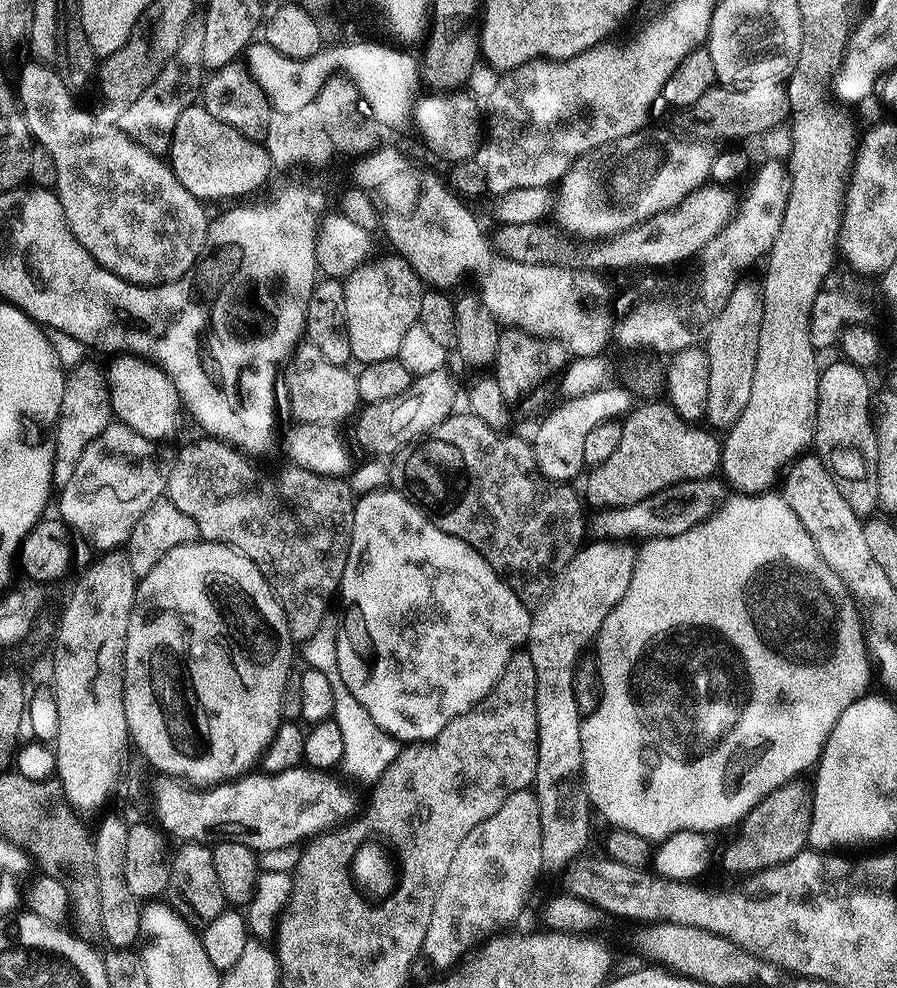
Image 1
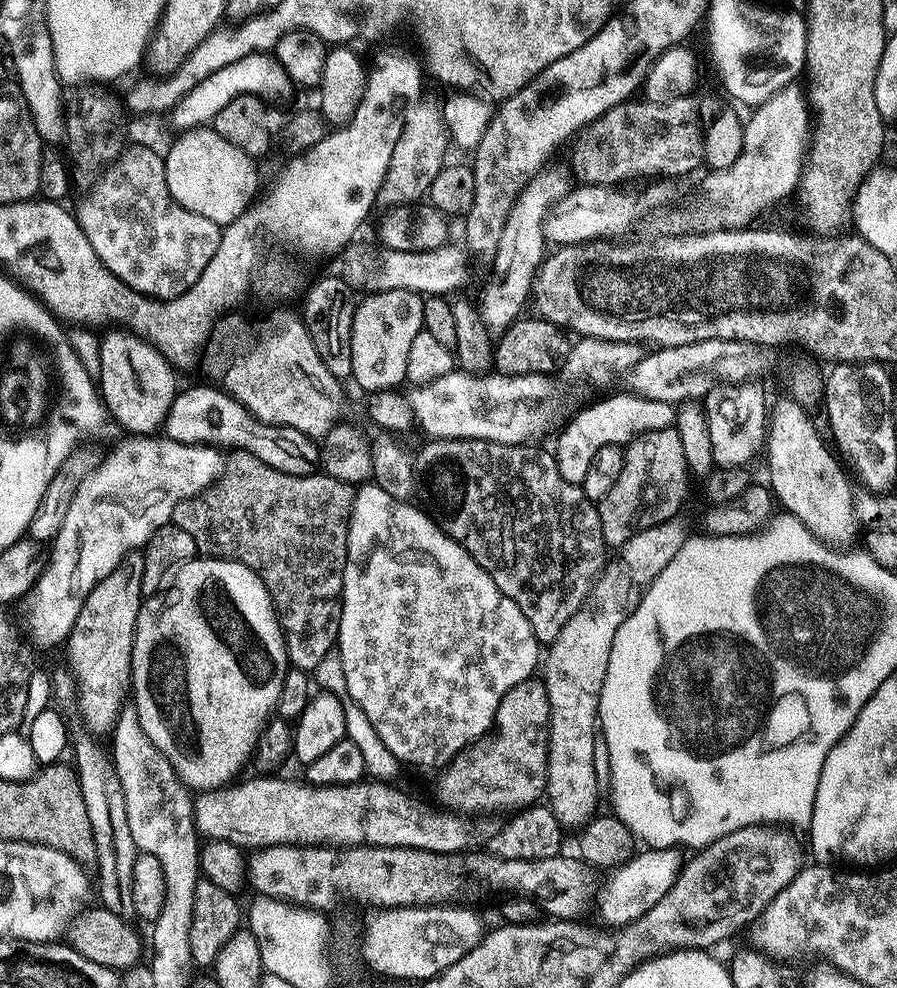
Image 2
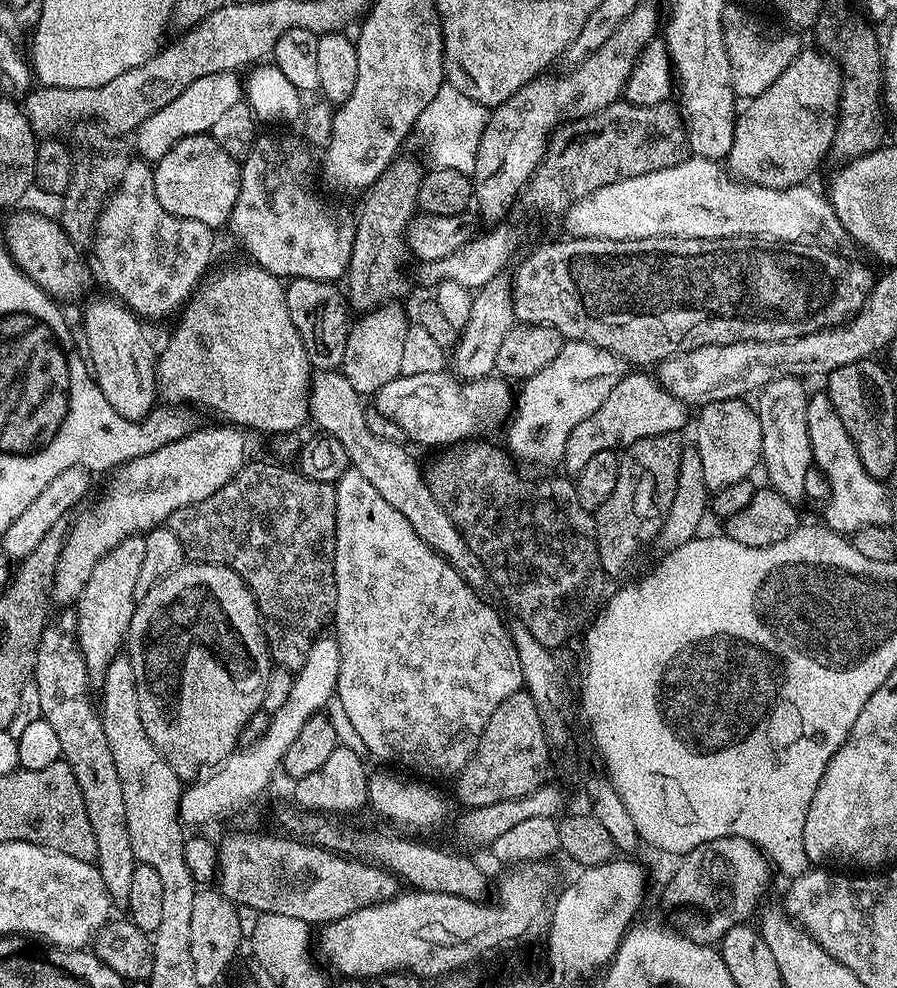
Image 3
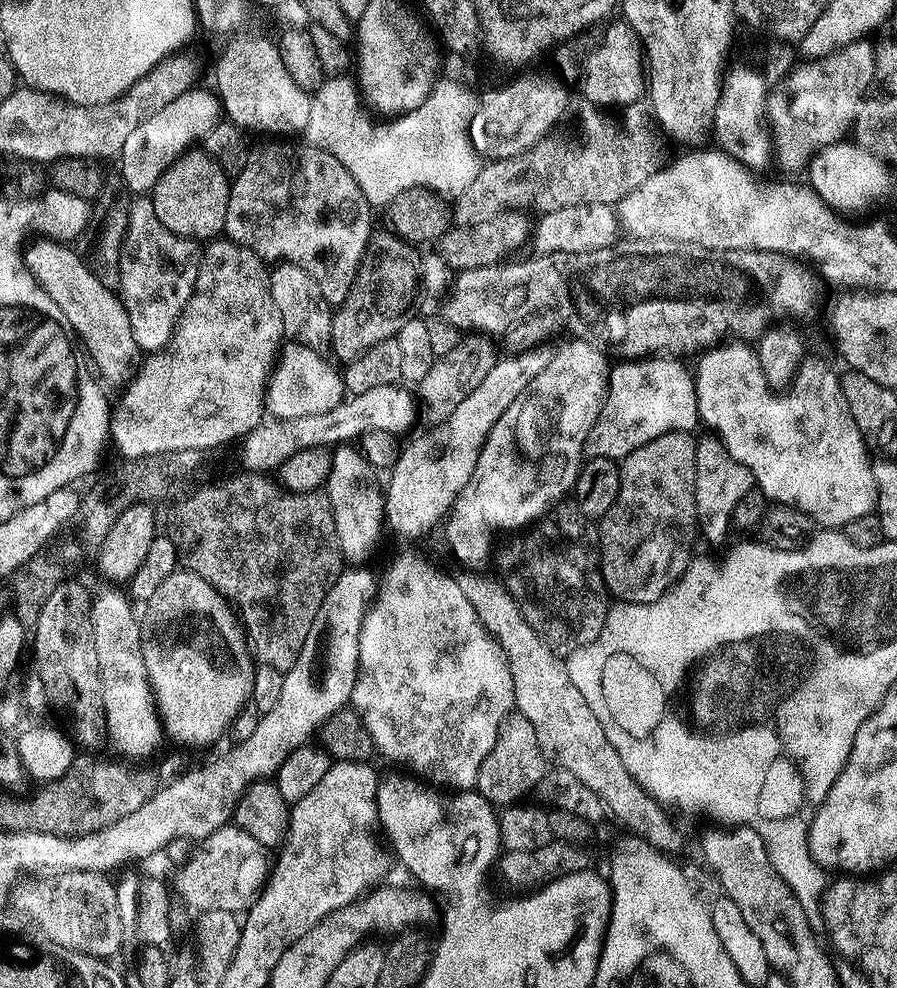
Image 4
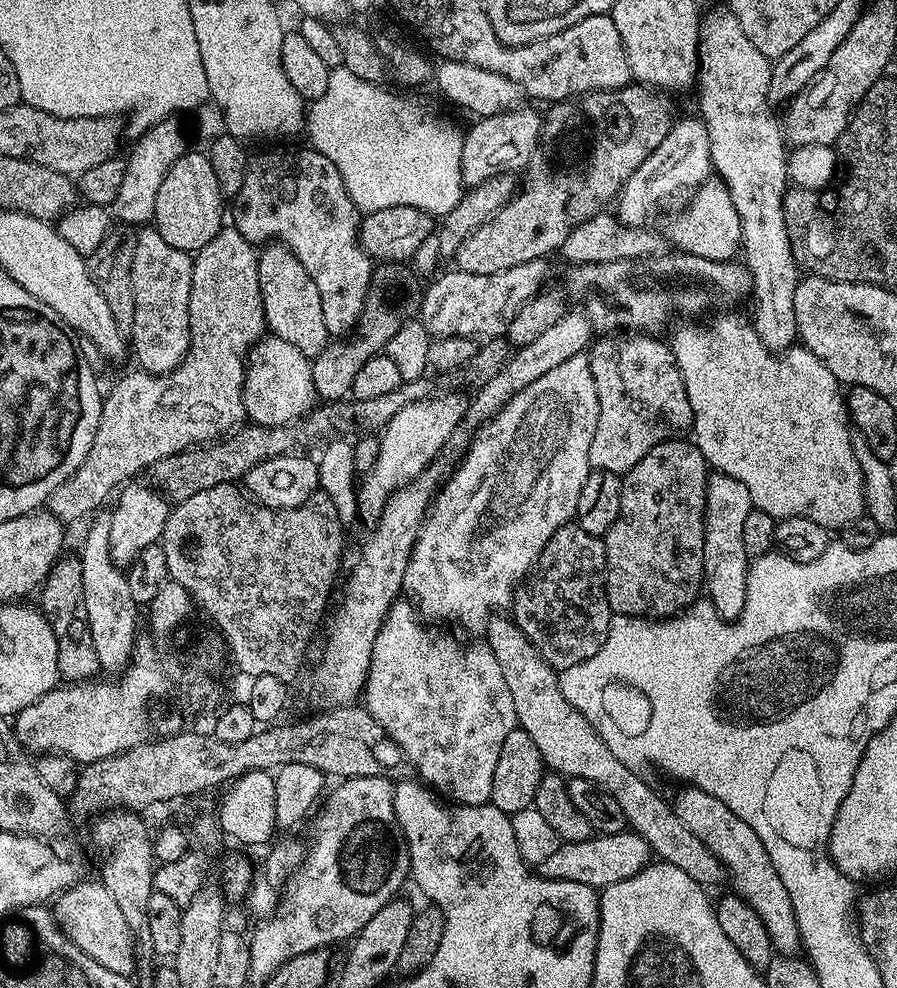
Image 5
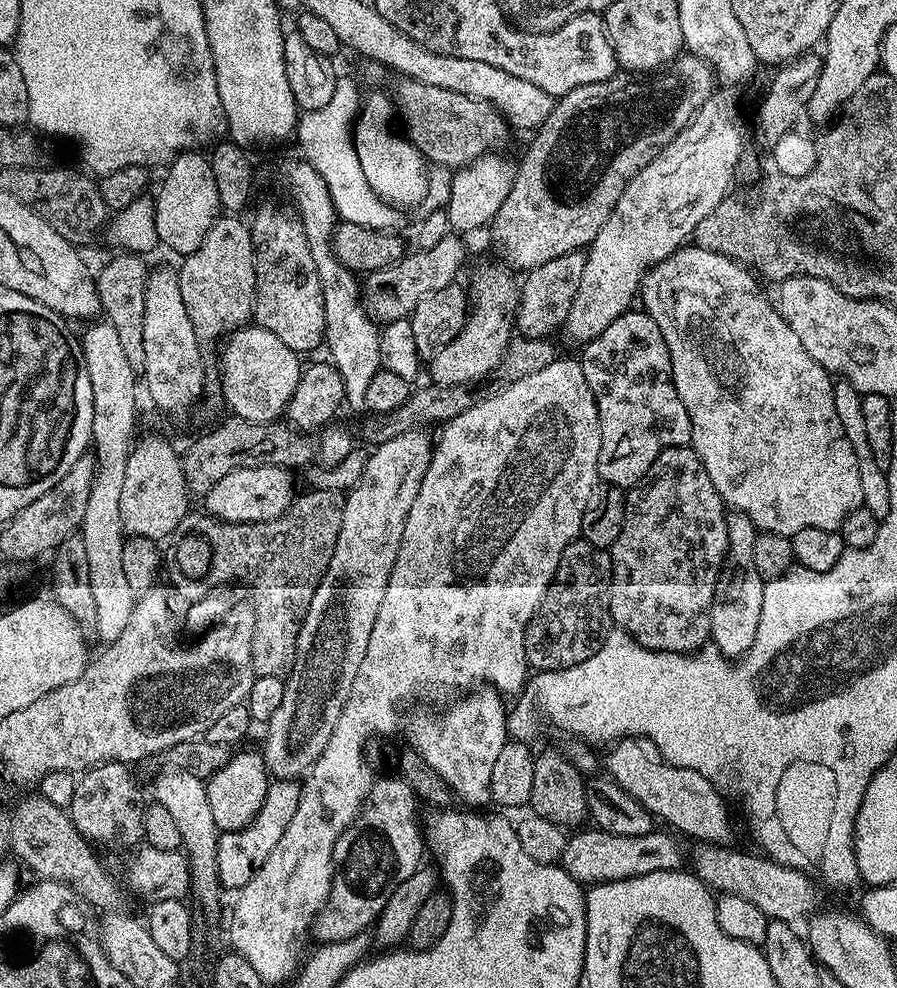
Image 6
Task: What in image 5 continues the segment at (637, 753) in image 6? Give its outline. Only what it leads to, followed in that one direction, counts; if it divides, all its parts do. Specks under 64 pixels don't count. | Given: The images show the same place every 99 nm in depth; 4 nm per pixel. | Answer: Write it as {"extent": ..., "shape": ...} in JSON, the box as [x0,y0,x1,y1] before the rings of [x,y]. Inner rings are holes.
{"extent":[671,786,801,954],"shape":[[[695,786],[681,787],[676,797],[671,797],[672,809],[686,822],[686,826],[724,864],[724,871],[730,877],[735,895],[740,896],[752,907],[762,920],[766,934],[773,949],[780,954],[796,954],[801,951],[800,931],[794,918],[794,906],[790,902],[790,894],[786,886],[782,886],[782,878],[778,878],[778,870],[770,862],[770,854],[766,854],[766,846],[762,846],[762,838],[754,834],[754,830],[726,802],[714,798],[714,794],[706,794],[706,790]]]}

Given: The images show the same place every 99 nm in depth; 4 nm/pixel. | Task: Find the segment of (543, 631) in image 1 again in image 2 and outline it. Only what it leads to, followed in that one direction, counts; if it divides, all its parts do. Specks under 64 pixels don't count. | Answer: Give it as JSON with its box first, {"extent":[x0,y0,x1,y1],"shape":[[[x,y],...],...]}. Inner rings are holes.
{"extent":[542,519,686,830],"shape":[[[675,519],[665,524],[655,524],[652,528],[643,528],[635,532],[626,543],[615,549],[616,557],[605,563],[596,576],[588,595],[573,611],[572,616],[560,628],[560,633],[547,645],[542,660],[542,679],[548,695],[548,786],[546,804],[552,809],[554,818],[561,829],[579,830],[597,815],[596,799],[600,796],[600,784],[596,781],[596,748],[598,752],[598,709],[600,691],[604,685],[604,674],[608,669],[610,646],[618,626],[636,608],[645,587],[658,578],[658,574],[670,562],[676,551],[684,545],[686,533]]]}

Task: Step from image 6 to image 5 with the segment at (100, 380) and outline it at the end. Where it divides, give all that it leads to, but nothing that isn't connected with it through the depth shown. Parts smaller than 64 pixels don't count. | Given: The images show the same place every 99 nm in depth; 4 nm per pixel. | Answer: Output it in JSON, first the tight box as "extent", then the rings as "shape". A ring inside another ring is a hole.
{"extent":[78,510,138,674],"shape":[[[108,510],[97,511],[91,517],[92,525],[84,536],[84,545],[78,549],[78,555],[82,562],[82,594],[86,594],[90,638],[94,638],[94,650],[98,650],[98,662],[105,673],[120,674],[132,659],[132,647],[138,639],[138,631],[136,632],[138,606],[134,598],[130,598],[130,582],[125,569],[119,568],[114,558],[110,558],[111,517],[112,513]]]}

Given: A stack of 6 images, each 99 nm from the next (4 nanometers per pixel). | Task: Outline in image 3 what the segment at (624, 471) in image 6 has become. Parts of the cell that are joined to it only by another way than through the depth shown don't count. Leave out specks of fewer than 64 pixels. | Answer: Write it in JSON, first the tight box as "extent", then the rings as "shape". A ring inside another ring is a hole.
{"extent":[562,375,685,473],"shape":[[[625,375],[618,387],[610,394],[610,398],[606,398],[603,406],[572,431],[566,442],[562,461],[565,473],[580,473],[582,466],[586,466],[586,462],[590,462],[594,454],[607,448],[623,450],[642,438],[667,436],[681,431],[679,428],[684,424],[685,401],[679,400],[677,396],[671,396],[665,388],[649,380],[644,376]]]}

